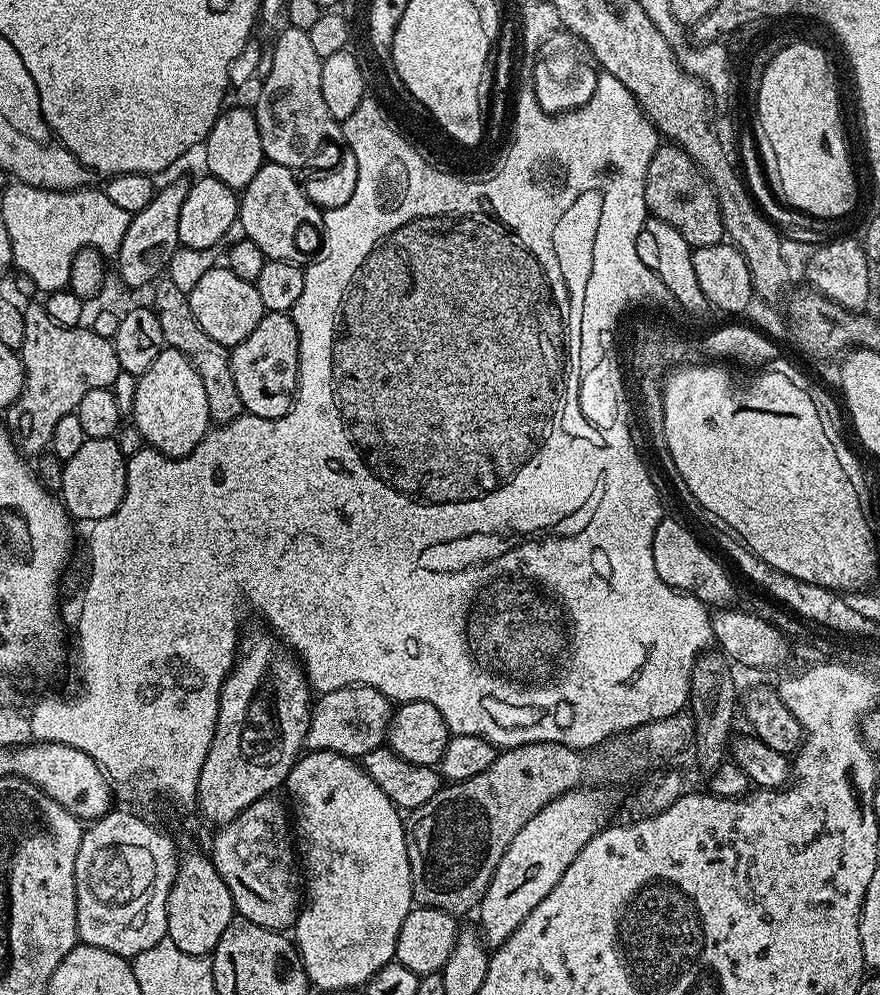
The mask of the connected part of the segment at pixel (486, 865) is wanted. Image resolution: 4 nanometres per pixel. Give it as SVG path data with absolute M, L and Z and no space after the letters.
M677 714L666 718L665 720L651 720L649 724L643 724L632 729L631 732L621 732L618 736L612 736L608 740L602 741L595 750L580 751L570 746L562 746L554 742L540 742L538 744L523 744L517 748L509 748L501 751L495 762L490 766L490 770L482 770L482 774L474 774L474 778L466 778L457 784L449 783L447 786L441 787L438 794L434 794L434 798L430 798L430 802L426 802L422 806L411 809L406 816L406 827L404 837L406 838L406 846L408 847L408 857L410 858L410 878L412 879L412 898L419 907L437 908L443 912L449 912L457 918L463 917L463 912L468 912L477 907L482 897L486 894L486 890L490 886L490 882L494 878L494 870L498 870L498 862L502 862L502 854L506 854L506 850L510 846L510 842L514 842L514 834L518 834L518 830L522 830L522 826L526 826L526 822L530 822L530 818L534 818L534 814L538 814L540 810L547 806L550 802L554 802L559 796L567 792L573 792L585 784L588 786L612 786L608 784L624 784L627 780L632 780L635 776L640 776L643 772L648 772L651 768L659 766L663 760L668 760L671 756L676 756L684 747L686 749L693 743L693 722L691 715Z

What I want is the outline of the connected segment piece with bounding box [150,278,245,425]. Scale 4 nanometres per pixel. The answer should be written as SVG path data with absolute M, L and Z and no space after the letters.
M167 278L161 279L155 288L156 293L152 296L150 307L155 312L158 323L162 325L164 343L167 347L186 354L194 370L198 370L198 378L202 378L202 387L206 389L206 402L210 402L210 421L217 425L229 424L231 420L237 420L245 415L242 398L238 398L238 386L234 386L229 349L214 342L214 338L210 338L210 334L206 334L206 330L198 326L198 318L194 318L194 310L190 310L186 292L178 290Z

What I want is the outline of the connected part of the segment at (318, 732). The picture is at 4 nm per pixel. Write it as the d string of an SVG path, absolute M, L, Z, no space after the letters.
M349 684L346 688L330 690L313 703L305 745L313 752L337 752L363 758L367 752L385 743L393 711L393 701L368 684Z

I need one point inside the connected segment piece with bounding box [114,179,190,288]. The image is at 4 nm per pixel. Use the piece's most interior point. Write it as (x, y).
(152, 237)

